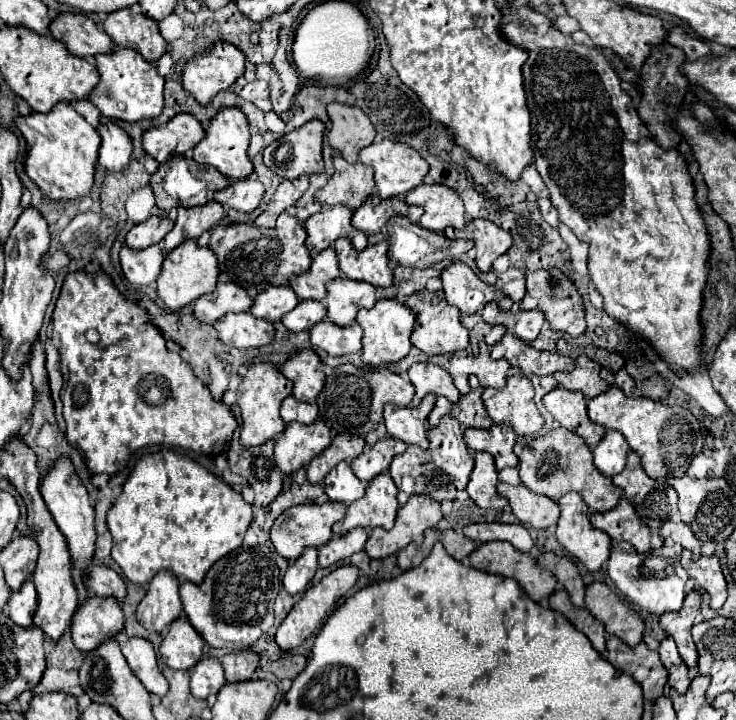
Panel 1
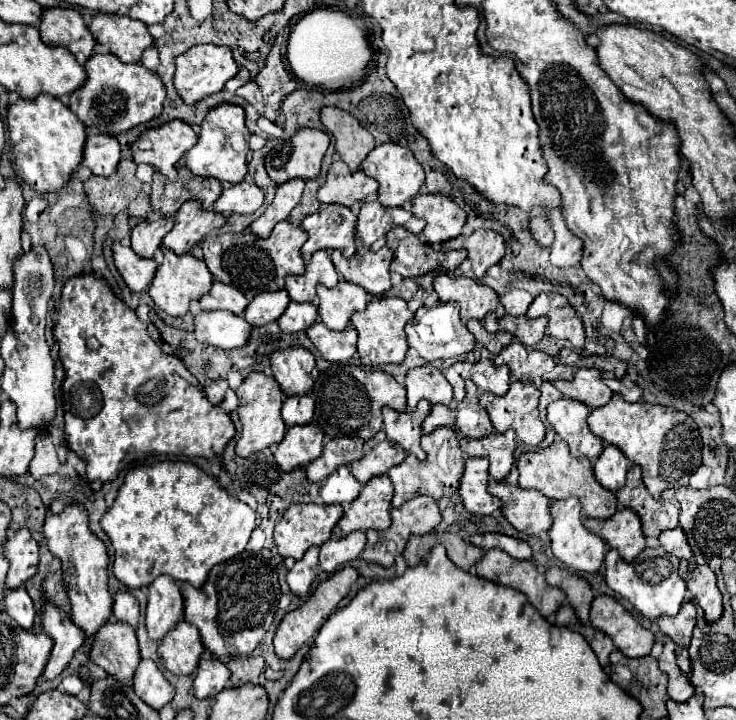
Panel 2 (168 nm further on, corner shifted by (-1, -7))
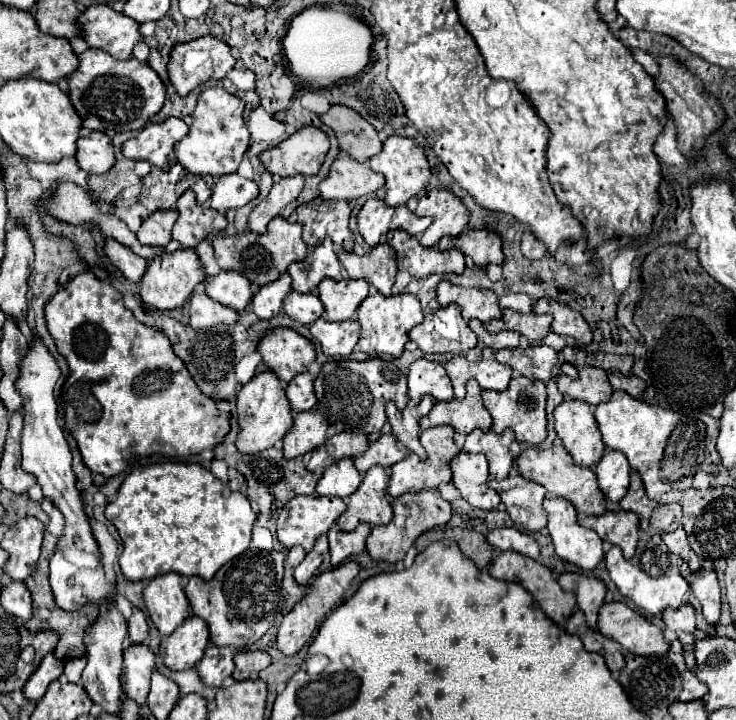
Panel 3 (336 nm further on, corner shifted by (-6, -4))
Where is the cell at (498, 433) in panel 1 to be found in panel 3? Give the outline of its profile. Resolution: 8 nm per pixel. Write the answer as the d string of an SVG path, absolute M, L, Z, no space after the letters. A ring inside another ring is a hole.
M472 431L466 435L464 451L466 453L484 453L488 463L490 463L490 475L494 479L504 479L508 477L508 471L514 463L512 453L510 453L510 443L514 441L512 431L504 433L494 433L494 431Z

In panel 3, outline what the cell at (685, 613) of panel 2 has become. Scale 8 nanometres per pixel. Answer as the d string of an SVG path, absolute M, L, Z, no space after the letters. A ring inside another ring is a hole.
M690 603L678 607L678 609L666 609L662 613L662 621L666 623L668 629L678 633L678 639L684 645L684 659L686 665L690 669L696 667L696 659L694 659L694 631L696 631L696 611Z

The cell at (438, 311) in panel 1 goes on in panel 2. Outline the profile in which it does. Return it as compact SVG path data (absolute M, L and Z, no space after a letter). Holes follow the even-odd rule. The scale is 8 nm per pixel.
M437 304L433 308L421 306L415 312L413 320L405 326L405 334L407 334L409 348L417 350L417 354L423 356L429 362L439 360L439 358L445 360L445 358L463 356L463 354L471 352L473 346L475 346L475 338L469 334L465 324L461 322L459 306L455 306L455 304Z

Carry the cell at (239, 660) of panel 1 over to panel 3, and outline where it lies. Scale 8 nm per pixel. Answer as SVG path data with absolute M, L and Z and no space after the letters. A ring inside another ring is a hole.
M240 651L234 655L234 663L236 663L236 669L232 677L236 681L256 679L258 673L270 665L270 655L264 651Z

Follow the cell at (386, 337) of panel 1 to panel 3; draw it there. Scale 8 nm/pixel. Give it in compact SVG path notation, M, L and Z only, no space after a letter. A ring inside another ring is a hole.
M380 293L366 297L358 311L356 311L358 323L360 323L360 341L358 347L360 351L368 353L370 357L378 355L390 355L390 357L400 357L404 353L404 345L408 341L408 331L422 321L422 307L420 301L414 295L390 295L384 297Z

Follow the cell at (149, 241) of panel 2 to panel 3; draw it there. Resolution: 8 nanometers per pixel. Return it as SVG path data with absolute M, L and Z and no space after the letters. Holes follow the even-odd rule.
M174 209L152 213L146 221L142 221L142 227L136 233L138 241L150 247L166 247L170 243L170 231L176 219L178 213Z

